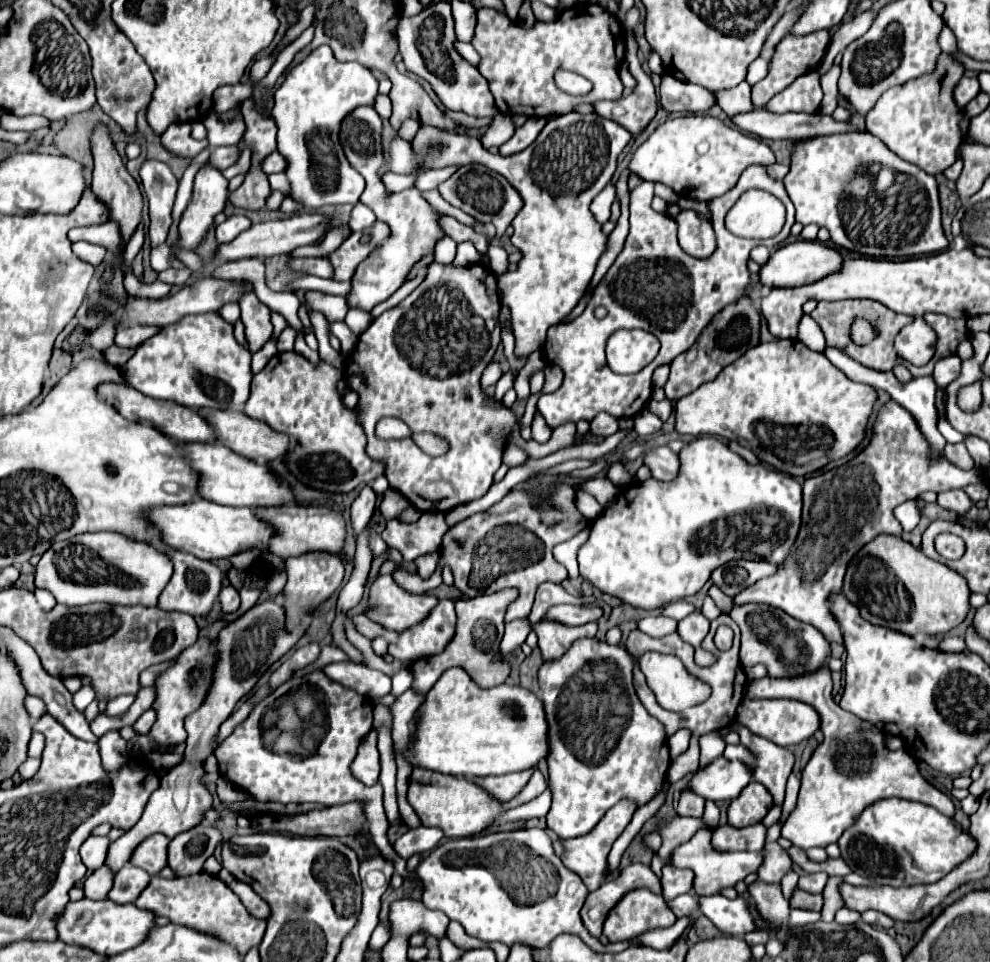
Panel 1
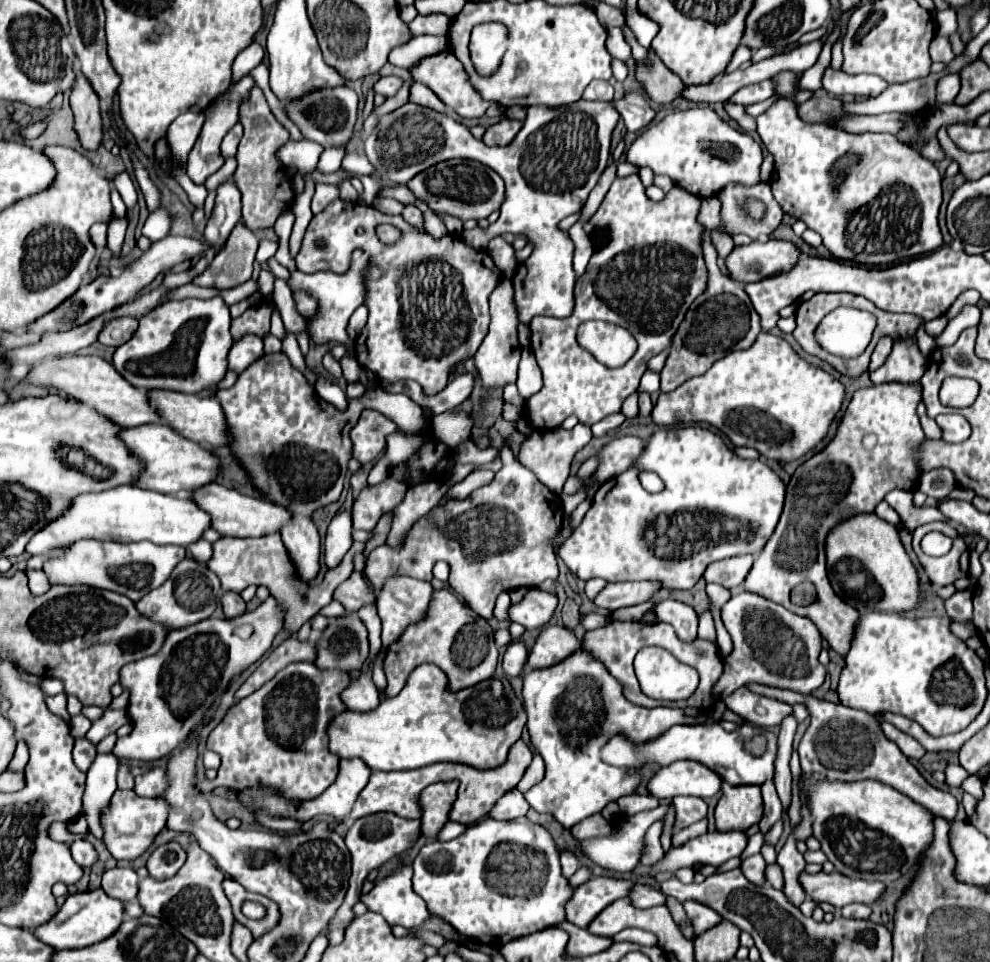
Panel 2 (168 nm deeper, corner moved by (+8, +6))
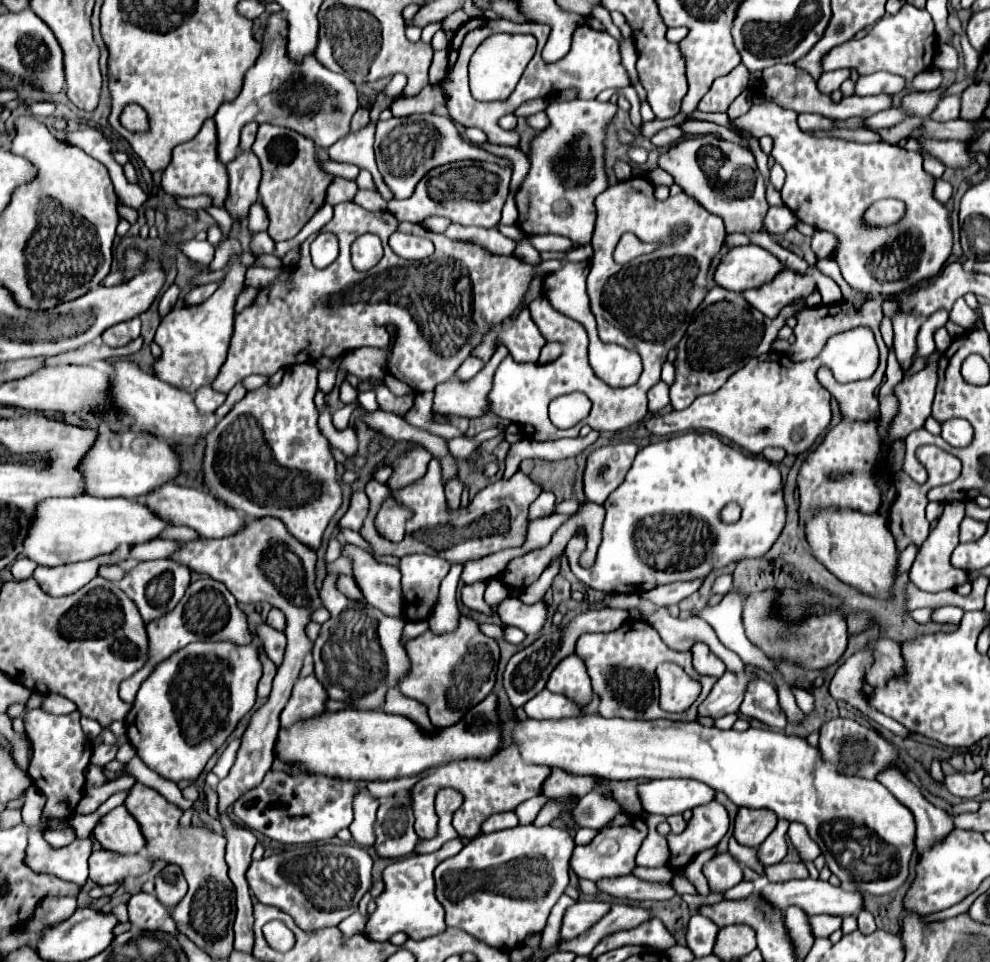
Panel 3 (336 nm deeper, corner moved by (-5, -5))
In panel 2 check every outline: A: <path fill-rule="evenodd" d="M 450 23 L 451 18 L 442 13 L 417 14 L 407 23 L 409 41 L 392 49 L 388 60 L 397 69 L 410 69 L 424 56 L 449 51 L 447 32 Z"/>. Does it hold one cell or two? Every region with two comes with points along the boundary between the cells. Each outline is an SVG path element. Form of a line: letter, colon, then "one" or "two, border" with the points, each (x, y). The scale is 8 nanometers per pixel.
A: two, border (446, 35), (422, 34), (409, 39)

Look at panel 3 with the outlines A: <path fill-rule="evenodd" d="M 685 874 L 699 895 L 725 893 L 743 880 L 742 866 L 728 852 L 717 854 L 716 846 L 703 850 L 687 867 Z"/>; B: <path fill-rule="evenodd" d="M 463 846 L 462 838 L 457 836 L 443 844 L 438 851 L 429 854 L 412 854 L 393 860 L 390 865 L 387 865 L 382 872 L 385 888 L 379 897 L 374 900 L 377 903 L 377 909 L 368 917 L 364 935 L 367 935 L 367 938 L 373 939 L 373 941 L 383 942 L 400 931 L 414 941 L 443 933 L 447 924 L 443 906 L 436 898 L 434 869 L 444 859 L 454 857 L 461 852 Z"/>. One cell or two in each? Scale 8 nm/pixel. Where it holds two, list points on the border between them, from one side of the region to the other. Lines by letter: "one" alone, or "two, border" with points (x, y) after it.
A: two, border (716, 854), (702, 868), (710, 892)
B: one

